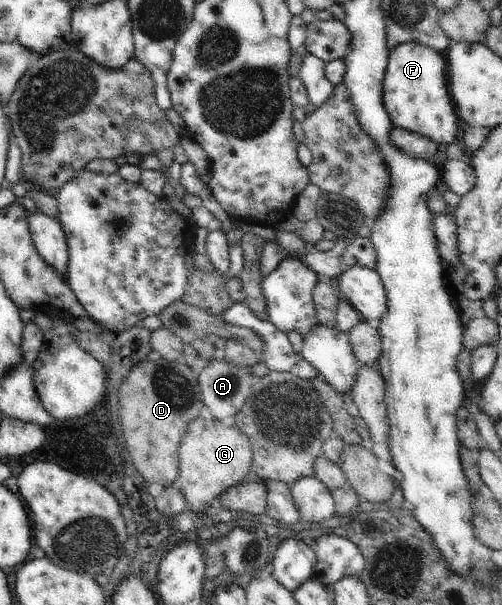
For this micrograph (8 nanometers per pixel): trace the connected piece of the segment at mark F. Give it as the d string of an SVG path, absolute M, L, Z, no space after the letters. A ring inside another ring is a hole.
M404 43L390 51L383 79L383 105L394 128L405 129L405 131L423 135L427 139L433 139L433 143L437 143L438 146L453 142L457 131L461 131L463 127L449 91L447 71L445 53L439 53L437 49L425 47L420 43Z

